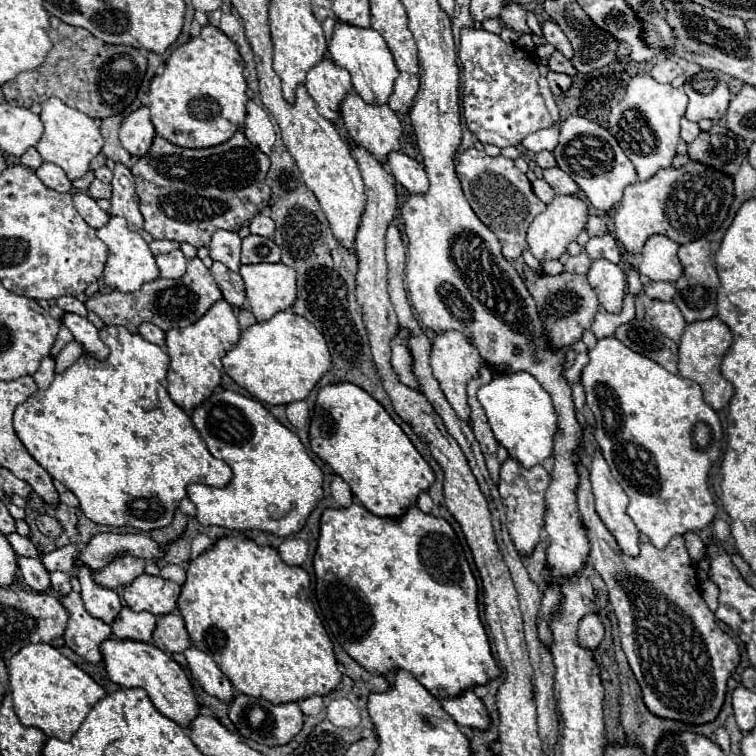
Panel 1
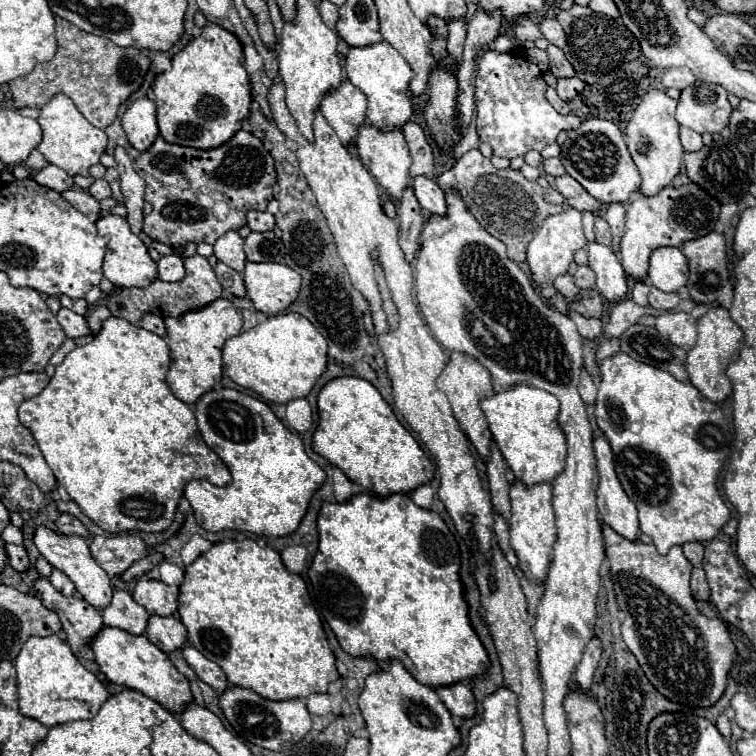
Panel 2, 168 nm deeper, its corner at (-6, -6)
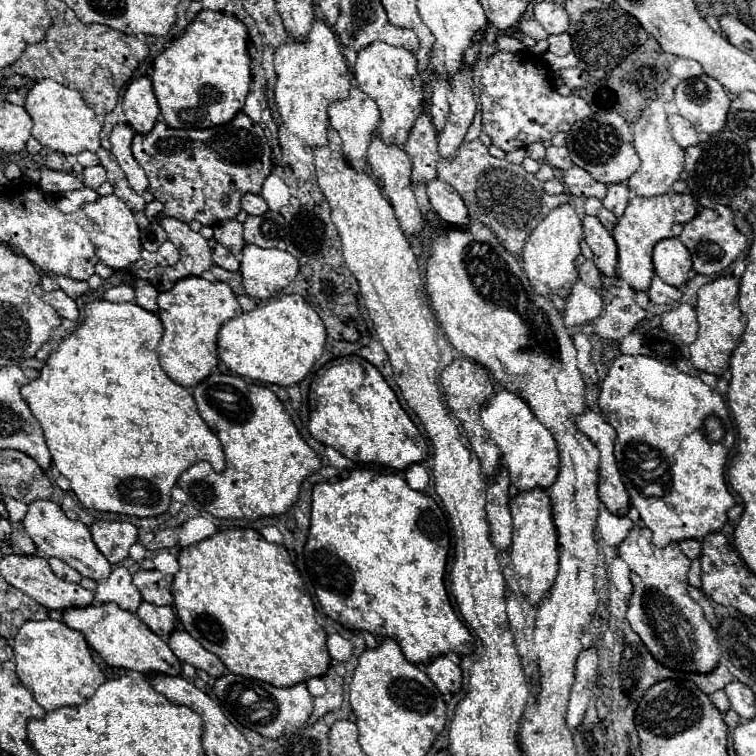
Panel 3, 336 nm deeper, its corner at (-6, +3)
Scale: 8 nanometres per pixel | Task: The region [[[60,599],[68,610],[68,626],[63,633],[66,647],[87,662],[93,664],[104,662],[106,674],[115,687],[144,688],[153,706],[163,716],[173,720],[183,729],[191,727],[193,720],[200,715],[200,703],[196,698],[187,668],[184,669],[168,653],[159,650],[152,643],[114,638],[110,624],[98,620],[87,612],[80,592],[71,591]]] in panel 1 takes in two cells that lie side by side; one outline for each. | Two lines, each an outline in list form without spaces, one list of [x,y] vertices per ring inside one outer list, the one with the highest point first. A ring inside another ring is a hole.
[[[71,591],[60,599],[68,610],[68,626],[63,633],[66,647],[87,662],[104,662],[101,644],[114,637],[110,624],[87,612],[80,592]]]
[[[109,638],[101,644],[106,674],[117,688],[144,688],[155,708],[163,716],[176,724],[189,729],[193,720],[200,715],[200,703],[194,692],[187,668],[177,664],[168,653],[159,650],[152,643],[135,642],[133,640],[118,640]]]

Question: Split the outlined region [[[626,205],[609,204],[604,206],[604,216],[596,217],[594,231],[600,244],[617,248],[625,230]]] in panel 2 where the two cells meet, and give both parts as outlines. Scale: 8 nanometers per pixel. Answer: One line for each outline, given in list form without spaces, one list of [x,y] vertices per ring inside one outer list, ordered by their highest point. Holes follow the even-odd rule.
[[[609,204],[604,206],[604,218],[609,223],[612,233],[612,247],[617,248],[625,230],[626,205]]]
[[[604,216],[596,217],[594,222],[594,231],[596,236],[596,241],[599,241],[600,244],[605,244],[607,246],[612,245],[612,233],[607,220]]]

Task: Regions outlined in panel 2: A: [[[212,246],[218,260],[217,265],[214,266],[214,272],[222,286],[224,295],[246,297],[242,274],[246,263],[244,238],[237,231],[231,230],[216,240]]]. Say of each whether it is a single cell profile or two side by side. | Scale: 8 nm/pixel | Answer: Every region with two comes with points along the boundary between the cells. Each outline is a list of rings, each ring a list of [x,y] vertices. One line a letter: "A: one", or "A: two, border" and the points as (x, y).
A: two, border (218, 262), (222, 261), (241, 273)

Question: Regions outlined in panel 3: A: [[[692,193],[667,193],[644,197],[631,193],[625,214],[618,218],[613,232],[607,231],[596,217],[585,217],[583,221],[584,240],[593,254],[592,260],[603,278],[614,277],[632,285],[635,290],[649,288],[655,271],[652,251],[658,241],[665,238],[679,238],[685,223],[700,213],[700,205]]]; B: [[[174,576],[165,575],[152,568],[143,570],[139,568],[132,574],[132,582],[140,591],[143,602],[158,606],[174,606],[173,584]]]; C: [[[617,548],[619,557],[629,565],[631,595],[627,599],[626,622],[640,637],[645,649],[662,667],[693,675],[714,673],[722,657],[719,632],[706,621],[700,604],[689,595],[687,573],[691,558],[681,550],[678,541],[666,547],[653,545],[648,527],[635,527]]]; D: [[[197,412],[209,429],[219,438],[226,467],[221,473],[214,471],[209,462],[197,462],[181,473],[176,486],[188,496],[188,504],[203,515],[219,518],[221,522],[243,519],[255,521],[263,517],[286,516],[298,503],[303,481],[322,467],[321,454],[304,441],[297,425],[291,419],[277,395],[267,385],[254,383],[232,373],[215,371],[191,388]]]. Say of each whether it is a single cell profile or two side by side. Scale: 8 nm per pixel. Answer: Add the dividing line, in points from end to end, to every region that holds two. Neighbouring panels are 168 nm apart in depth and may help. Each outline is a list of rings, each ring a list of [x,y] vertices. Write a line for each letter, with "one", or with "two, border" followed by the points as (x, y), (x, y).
A: two, border (612, 232), (612, 237), (618, 247), (618, 276)
B: one
C: one
D: one

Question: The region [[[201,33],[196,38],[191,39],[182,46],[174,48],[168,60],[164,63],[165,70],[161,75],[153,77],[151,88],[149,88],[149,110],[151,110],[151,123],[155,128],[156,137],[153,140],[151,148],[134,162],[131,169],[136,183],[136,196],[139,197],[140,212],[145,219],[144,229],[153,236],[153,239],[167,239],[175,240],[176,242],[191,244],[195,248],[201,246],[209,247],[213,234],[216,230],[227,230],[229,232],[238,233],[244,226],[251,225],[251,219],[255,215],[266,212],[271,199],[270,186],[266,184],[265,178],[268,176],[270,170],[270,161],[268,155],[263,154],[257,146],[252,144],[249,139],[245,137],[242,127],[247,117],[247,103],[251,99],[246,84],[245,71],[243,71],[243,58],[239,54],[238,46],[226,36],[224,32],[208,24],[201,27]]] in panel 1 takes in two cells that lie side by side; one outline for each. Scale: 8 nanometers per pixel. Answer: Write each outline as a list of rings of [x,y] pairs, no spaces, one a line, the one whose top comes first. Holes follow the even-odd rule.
[[[212,24],[201,27],[200,32],[196,38],[191,37],[186,44],[174,48],[164,63],[164,72],[153,77],[149,88],[150,117],[156,136],[181,148],[211,148],[227,142],[237,131],[242,130],[247,117],[247,103],[251,99],[238,46]]]
[[[243,130],[237,131],[219,146],[202,149],[181,148],[161,136],[156,136],[147,154],[134,162],[130,169],[135,178],[140,212],[145,219],[144,229],[153,239],[186,242],[195,248],[209,247],[216,230],[238,233],[244,226],[251,225],[251,219],[255,215],[266,212],[270,206],[271,190],[265,182],[270,170],[268,155],[252,144]]]

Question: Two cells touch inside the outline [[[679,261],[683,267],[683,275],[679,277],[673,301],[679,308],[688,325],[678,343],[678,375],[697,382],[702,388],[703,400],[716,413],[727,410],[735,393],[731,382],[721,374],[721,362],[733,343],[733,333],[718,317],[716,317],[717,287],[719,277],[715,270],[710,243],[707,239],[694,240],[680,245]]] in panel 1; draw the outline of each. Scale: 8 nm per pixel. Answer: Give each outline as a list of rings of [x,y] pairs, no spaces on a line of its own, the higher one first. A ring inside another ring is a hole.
[[[699,239],[680,245],[678,257],[683,267],[683,275],[674,283],[676,294],[672,302],[679,308],[684,321],[693,323],[716,317],[717,287],[720,286],[720,281],[712,260],[709,241]]]
[[[718,317],[688,323],[678,343],[678,375],[697,382],[702,388],[703,400],[716,413],[727,410],[735,393],[731,382],[721,374],[721,362],[733,343],[733,333]]]

